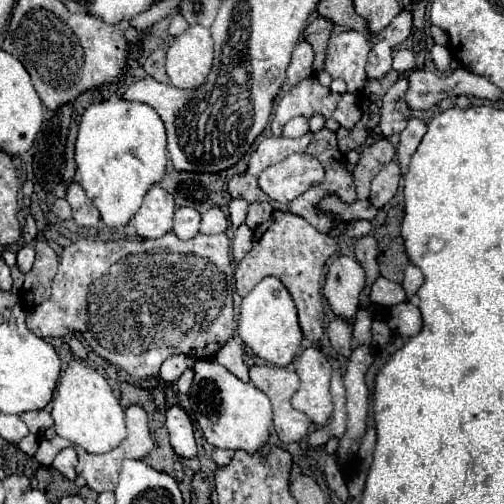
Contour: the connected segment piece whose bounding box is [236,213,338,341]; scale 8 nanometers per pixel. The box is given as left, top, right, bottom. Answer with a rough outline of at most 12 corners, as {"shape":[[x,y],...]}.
{"shape":[[272,213],[236,265],[238,295],[272,275],[304,337],[324,331],[322,277],[334,237]]}

